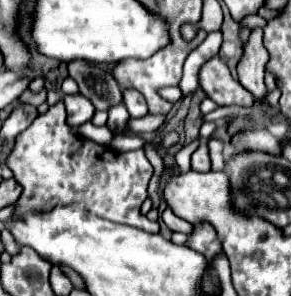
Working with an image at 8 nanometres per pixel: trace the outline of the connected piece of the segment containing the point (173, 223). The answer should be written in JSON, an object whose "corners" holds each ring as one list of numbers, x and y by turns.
{"corners":[[165,208,165,212,163,212,163,222,167,224,167,228,169,230,173,230,173,232,183,232,183,234,191,234,191,230,193,230,193,224,189,224,187,220,183,220,183,218,179,218,179,216,175,216,173,214,173,210,171,208]]}

